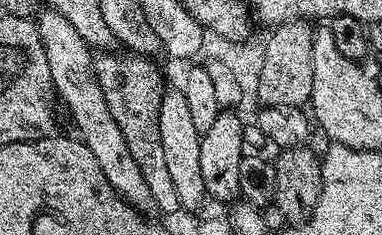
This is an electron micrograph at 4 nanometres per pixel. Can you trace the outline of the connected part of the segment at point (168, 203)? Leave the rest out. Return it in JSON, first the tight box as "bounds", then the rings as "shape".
{"bounds":[102,56,180,214],"shape":[[[139,56],[136,59],[136,86],[106,86],[102,91],[116,124],[120,124],[120,132],[124,132],[124,140],[128,140],[128,148],[132,148],[132,157],[140,164],[140,172],[144,172],[144,181],[148,183],[148,192],[152,192],[155,207],[166,214],[174,214],[179,213],[180,207],[164,160],[164,148],[160,145],[160,100],[164,85],[154,62],[157,61]]]}

